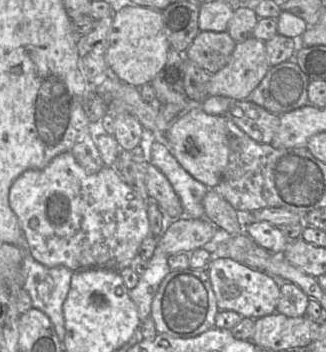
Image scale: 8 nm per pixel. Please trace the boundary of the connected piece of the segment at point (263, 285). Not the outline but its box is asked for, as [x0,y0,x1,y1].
[207,256,284,319]

